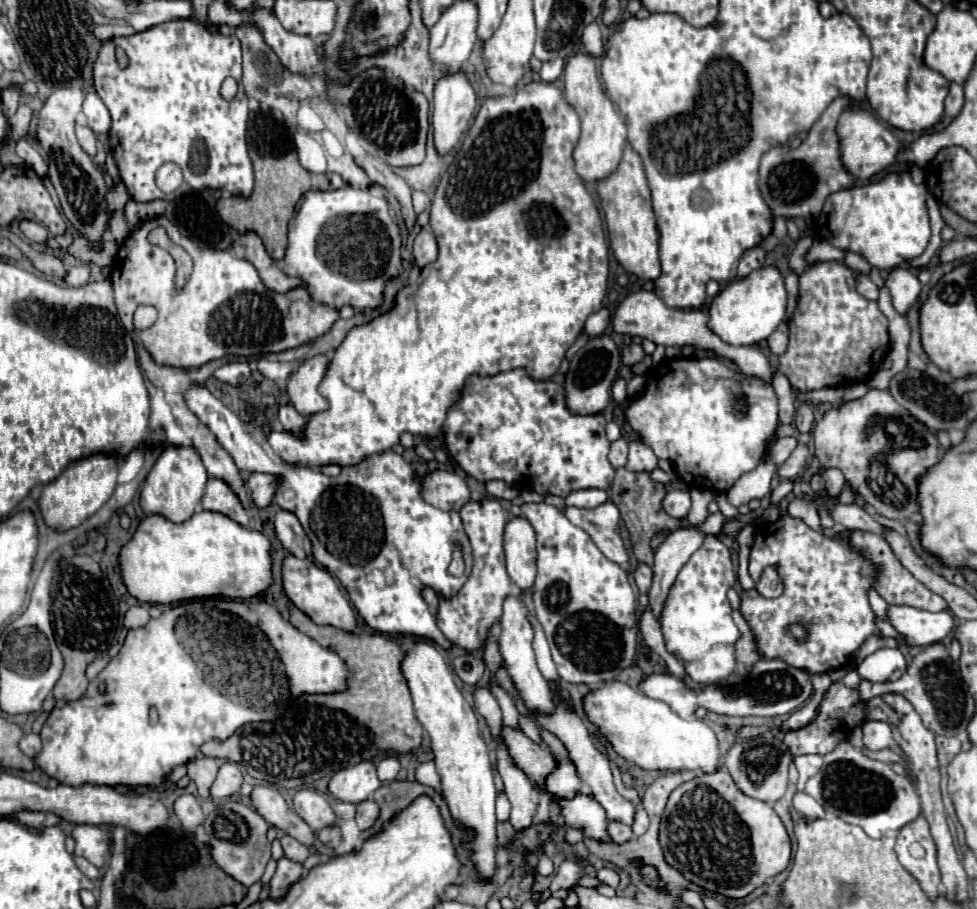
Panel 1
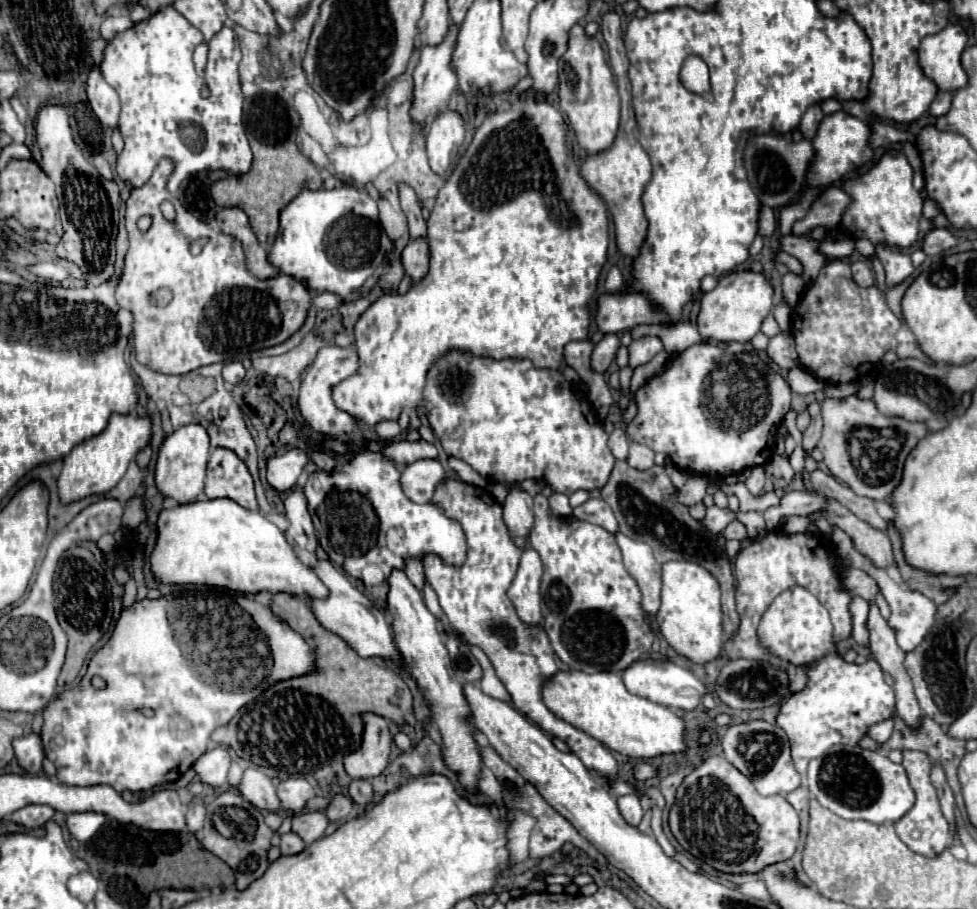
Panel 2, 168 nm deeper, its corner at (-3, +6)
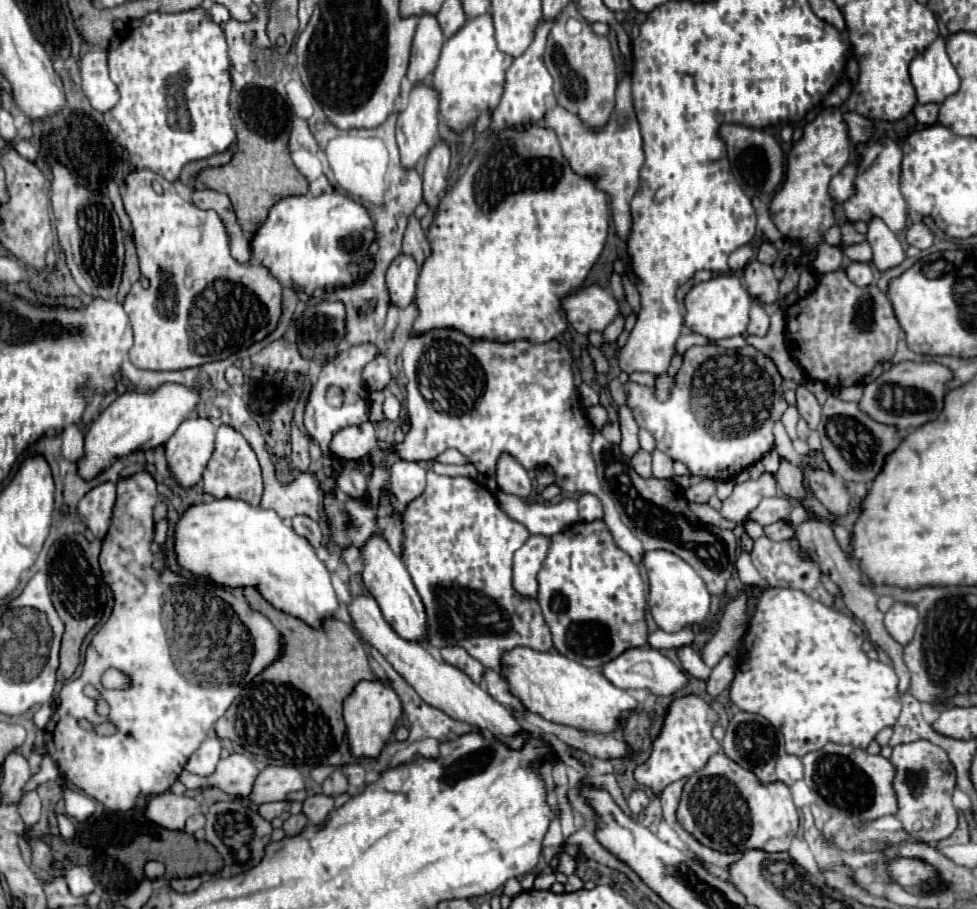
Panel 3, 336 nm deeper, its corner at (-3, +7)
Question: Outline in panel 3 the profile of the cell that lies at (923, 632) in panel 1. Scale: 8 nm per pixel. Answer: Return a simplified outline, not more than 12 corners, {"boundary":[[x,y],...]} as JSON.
{"boundary":[[895,603],[885,613],[889,635],[907,645],[917,629],[915,605]]}

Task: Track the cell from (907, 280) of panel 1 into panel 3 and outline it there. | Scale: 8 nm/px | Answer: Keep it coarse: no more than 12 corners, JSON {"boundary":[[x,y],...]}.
{"boundary":[[877,217],[867,243],[873,265],[887,271],[905,261],[897,235]]}

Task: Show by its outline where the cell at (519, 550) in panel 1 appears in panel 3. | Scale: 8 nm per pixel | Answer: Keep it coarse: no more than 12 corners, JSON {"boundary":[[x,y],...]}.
{"boundary":[[509,455],[497,463],[503,493],[527,499],[531,479]]}

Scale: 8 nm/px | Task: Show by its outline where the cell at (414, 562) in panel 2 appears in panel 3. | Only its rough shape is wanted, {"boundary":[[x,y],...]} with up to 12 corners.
{"boundary":[[381,499],[377,523],[395,555],[403,555],[401,525]]}

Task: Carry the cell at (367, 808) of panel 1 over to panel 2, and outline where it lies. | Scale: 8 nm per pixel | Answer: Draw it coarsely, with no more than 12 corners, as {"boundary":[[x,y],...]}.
{"boundary":[[365,778],[349,784],[349,796],[357,804],[371,802],[371,782]]}

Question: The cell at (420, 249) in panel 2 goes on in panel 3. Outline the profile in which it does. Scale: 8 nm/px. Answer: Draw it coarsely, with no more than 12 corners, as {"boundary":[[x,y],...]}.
{"boundary":[[397,255],[387,271],[391,303],[415,297],[419,267],[413,255]]}

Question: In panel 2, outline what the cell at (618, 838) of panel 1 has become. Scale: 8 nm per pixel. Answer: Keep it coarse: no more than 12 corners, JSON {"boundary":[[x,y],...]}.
{"boundary":[[637,794],[617,798],[629,824],[637,826],[645,812]]}

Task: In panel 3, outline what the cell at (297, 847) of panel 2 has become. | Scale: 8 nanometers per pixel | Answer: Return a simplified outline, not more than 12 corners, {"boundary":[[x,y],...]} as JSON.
{"boundary":[[303,813],[283,823],[287,837],[299,835],[307,827]]}

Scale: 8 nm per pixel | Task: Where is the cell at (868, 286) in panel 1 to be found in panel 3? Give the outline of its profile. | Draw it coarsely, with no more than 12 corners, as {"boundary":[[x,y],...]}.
{"boundary":[[851,263],[847,277],[855,285],[871,285],[869,263]]}

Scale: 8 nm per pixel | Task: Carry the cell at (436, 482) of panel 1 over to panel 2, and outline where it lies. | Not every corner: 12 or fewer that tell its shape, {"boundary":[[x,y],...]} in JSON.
{"boundary":[[417,460],[399,482],[411,502],[427,504],[447,474],[437,460]]}

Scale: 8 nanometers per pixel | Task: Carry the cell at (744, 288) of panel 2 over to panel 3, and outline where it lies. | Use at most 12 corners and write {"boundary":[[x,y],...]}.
{"boundary":[[735,275],[693,285],[685,325],[707,339],[743,335],[751,295]]}

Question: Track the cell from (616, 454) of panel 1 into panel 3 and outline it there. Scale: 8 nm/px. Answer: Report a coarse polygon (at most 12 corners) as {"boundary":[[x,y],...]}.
{"boundary":[[609,421],[603,427],[603,437],[619,445],[621,431],[617,421]]}

